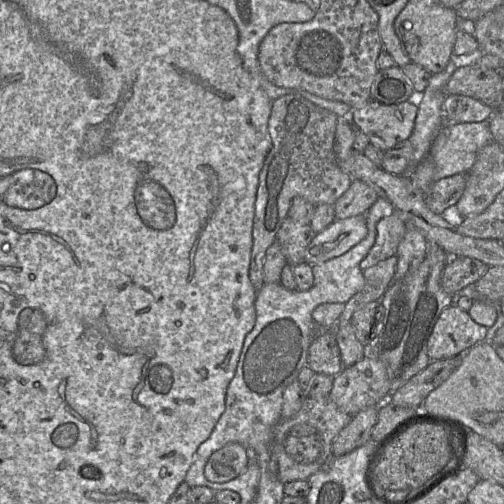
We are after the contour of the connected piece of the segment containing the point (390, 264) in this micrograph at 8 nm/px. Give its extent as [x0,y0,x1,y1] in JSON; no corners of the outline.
[338,256,397,324]

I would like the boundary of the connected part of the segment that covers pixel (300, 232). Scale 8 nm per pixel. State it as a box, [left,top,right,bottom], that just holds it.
[277,216,314,266]

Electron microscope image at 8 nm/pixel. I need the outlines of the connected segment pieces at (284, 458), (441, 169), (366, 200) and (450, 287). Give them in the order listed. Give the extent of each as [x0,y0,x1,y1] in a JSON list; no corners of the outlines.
[[272,396,352,484],[430,120,491,182],[334,180,379,220],[442,256,488,296]]

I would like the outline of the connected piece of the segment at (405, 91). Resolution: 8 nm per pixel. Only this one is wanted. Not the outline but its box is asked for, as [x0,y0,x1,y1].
[370,65,416,104]

